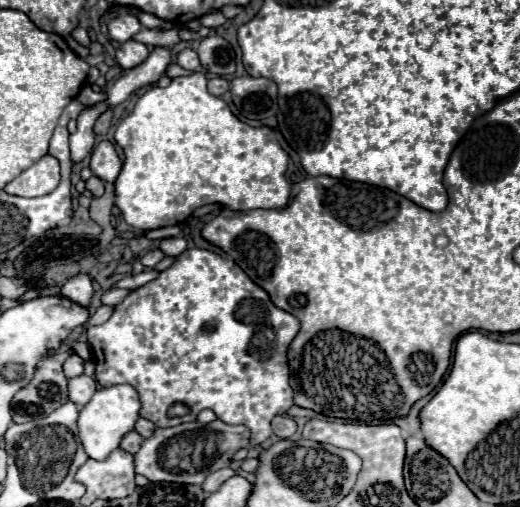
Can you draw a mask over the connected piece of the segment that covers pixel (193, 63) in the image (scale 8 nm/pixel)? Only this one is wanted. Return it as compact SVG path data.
M183 50L183 52L179 52L177 54L177 64L181 66L181 68L185 68L185 70L191 70L191 72L195 72L195 70L199 70L199 56L197 56L197 52L193 52L193 50Z

